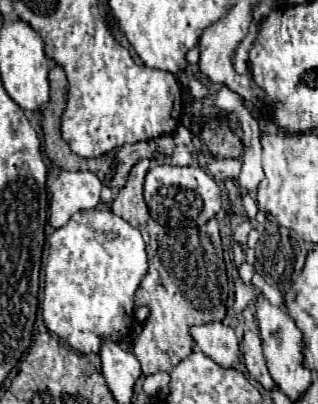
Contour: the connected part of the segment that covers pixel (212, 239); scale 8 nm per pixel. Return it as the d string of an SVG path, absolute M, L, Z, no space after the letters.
M143 159L131 169L127 185L117 193L111 207L115 215L123 217L135 229L139 229L147 243L149 273L145 275L137 291L135 305L149 305L151 315L141 335L137 335L133 343L133 353L141 363L143 375L171 371L179 361L183 361L195 345L193 337L189 335L189 327L211 321L223 321L227 315L229 295L229 281L223 261L223 245L219 237L217 219L211 219L203 227L191 229L165 229L157 221L153 221L143 201L143 181L149 165L151 159Z

